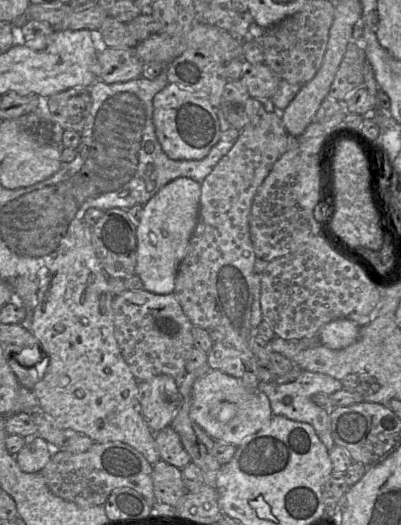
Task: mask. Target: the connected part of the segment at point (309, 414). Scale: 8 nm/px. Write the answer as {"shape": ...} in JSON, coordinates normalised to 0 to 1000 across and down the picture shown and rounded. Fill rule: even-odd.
{"shape":[[[733,695],[733,701],[723,709],[688,718],[676,728],[648,726],[641,739],[666,754],[681,790],[701,790],[733,802],[768,806],[783,815],[818,859],[838,850],[828,834],[820,785],[791,773],[778,764],[778,754],[791,749],[823,752],[855,741],[850,724],[805,710],[756,705]]]}

